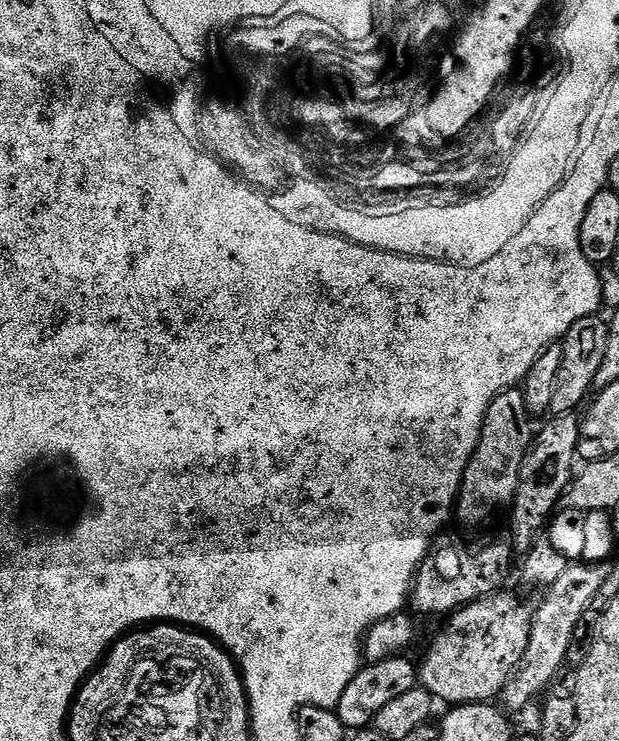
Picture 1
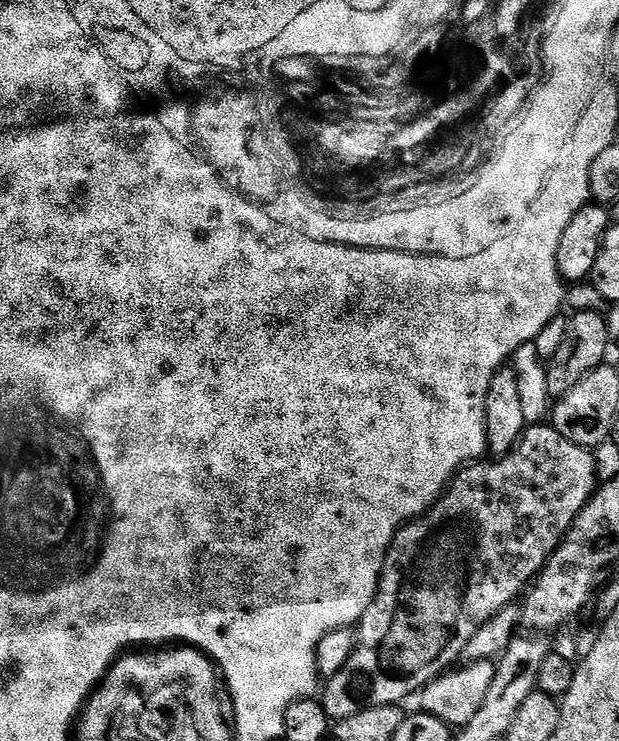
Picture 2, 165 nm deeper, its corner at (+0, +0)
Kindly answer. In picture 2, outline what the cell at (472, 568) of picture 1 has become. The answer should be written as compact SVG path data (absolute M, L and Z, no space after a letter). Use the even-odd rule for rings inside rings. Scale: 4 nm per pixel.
M551 423L534 424L525 427L524 437L520 439L520 443L511 452L507 452L499 458L489 459L489 464L473 462L468 467L461 468L435 505L429 508L425 515L419 516L417 520L404 525L400 533L393 538L392 544L388 548L388 556L384 559L384 574L380 577L376 596L372 599L372 604L366 610L366 614L358 625L356 649L353 650L346 666L342 666L342 670L338 670L338 674L334 674L325 683L328 684L325 688L323 685L322 703L329 721L345 720L350 718L350 714L358 714L362 710L374 706L400 704L404 702L407 696L413 695L412 697L415 697L436 677L443 676L459 661L466 644L474 637L481 624L490 622L500 610L511 605L516 600L515 596L520 598L525 595L526 589L539 576L546 561L554 554L556 547L564 541L568 527L578 518L578 514L586 507L592 493L598 487L598 479L596 480L597 453L591 448L583 448L574 442L570 442L570 438L562 438L562 434L558 434L558 430L553 428Z

